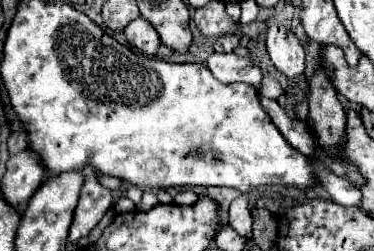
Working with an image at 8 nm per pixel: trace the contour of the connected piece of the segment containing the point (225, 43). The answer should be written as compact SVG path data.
M232 33L232 35L224 35L224 37L216 39L214 49L218 53L232 53L238 45L240 45L240 35L238 33Z

